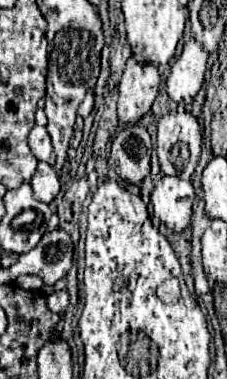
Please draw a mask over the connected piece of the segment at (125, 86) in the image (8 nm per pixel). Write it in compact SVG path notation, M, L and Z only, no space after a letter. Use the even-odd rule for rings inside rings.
M133 56L129 58L123 78L119 82L119 102L117 116L125 124L139 122L149 110L159 92L159 72L151 64L143 68Z

